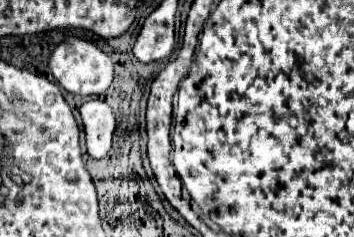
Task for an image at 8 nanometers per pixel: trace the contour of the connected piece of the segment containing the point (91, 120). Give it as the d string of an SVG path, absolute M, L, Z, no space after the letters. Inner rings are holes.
M88 101L80 107L80 117L86 133L86 149L94 159L102 159L112 149L116 133L116 113L104 101Z

